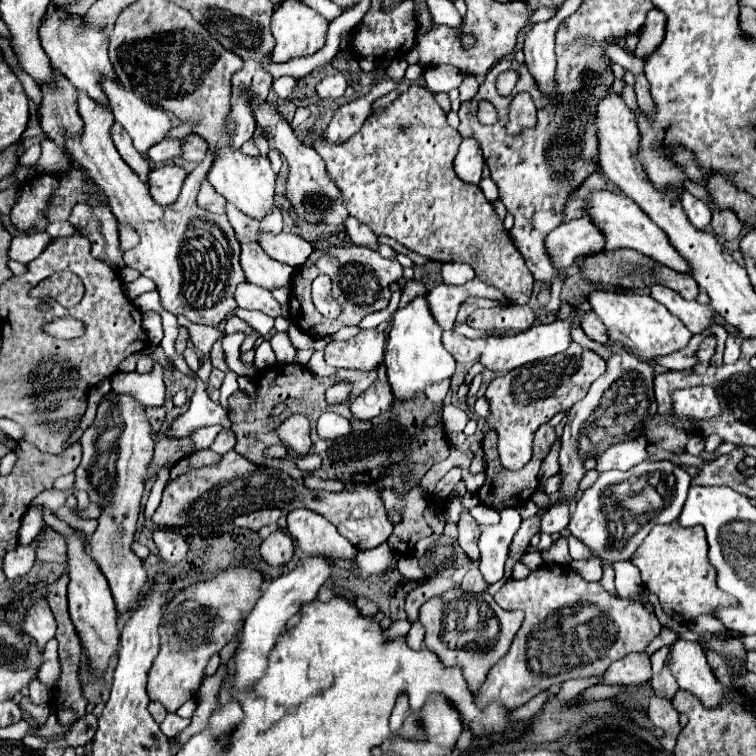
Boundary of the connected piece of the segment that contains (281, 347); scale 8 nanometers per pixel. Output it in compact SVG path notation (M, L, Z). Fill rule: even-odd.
M275 332L273 334L273 352L275 352L279 364L291 364L293 362L295 348L293 348L287 332Z

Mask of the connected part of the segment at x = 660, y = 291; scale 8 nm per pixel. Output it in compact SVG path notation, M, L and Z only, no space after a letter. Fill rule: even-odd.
M651 286L651 296L661 302L673 316L677 316L693 334L703 332L705 328L709 328L711 324L711 316L713 316L713 308L711 306L703 306L695 300L687 302L685 298L681 298L677 292L665 288L665 286Z

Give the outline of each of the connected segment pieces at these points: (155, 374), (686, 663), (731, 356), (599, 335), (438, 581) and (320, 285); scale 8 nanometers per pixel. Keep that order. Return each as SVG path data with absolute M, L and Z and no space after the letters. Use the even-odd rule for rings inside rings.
M151 344L147 350L147 356L153 358L153 368L147 374L117 374L111 376L111 386L113 392L135 394L141 404L149 406L163 406L165 404L165 382L163 382L163 368L155 360L155 350L157 346Z
M677 640L671 644L665 664L673 672L679 688L699 696L707 702L707 708L713 708L723 700L723 696L727 696L725 686L721 686L713 676L705 660L705 652L697 642Z
M735 334L727 336L727 344L725 344L725 364L733 364L739 358L739 342L741 338Z
M585 312L585 316L581 318L581 328L595 342L599 342L599 344L607 344L609 342L609 336L607 336L605 326L601 324L601 320L593 312Z
M435 578L435 580L425 580L423 584L415 586L405 602L405 614L409 622L415 622L419 618L419 608L425 604L425 600L433 598L433 596L441 596L447 590L457 588L457 584L449 578Z
M327 276L316 278L311 287L311 295L316 309L323 315L340 315L341 307L331 295L331 279Z

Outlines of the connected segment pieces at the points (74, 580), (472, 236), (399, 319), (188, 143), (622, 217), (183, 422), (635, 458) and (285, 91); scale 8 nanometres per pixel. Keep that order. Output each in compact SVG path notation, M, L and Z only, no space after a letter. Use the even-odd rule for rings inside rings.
M75 530L67 536L67 574L69 574L69 614L79 632L83 648L89 656L89 666L95 672L103 672L109 664L109 658L117 654L119 648L119 632L117 632L117 610L109 590L109 584L103 572L93 564L93 558L85 550L85 542L81 540L81 532Z
M411 84L411 88L385 110L373 112L361 130L347 142L329 144L325 138L317 138L313 148L325 160L327 172L333 176L337 188L341 188L341 198L345 200L347 212L361 224L369 226L377 236L385 234L407 246L411 252L441 264L465 262L475 270L479 280L501 288L513 304L525 304L533 292L531 272L513 246L509 234L503 230L503 222L497 220L493 206L483 196L481 188L465 184L453 170L453 158L461 140L461 134L447 124L445 112L435 104L433 94L419 84Z
M425 296L415 298L405 308L393 314L393 328L389 332L389 342L385 346L385 366L393 396L397 400L411 400L425 392L429 384L451 378L455 372L453 356L441 344L443 330L435 324Z
M189 134L183 138L181 144L181 158L187 162L201 162L207 154L207 142L201 140L197 134Z
M595 190L589 194L585 214L593 220L593 224L597 224L597 228L601 228L601 234L605 236L605 248L603 248L605 252L619 250L619 248L631 248L631 250L637 250L657 260L663 266L669 266L671 270L689 272L687 262L677 254L675 248L671 248L665 232L657 224L653 224L651 218L645 212L641 212L641 208L625 194L613 194L609 190Z
M197 380L197 388L195 394L189 400L189 410L185 414L181 414L169 428L169 438L183 438L185 434L193 432L195 428L201 426L211 426L211 424L221 424L223 428L230 429L231 422L227 418L227 412L221 404L213 402L207 392L205 392L205 384L201 380Z
M639 438L617 442L597 456L597 470L599 472L629 470L647 458L645 446L647 446L647 442L641 442Z
M291 76L277 78L277 80L273 82L273 88L275 88L275 92L277 92L279 100L287 100L287 98L289 98L289 94L293 92L295 84L297 84L297 80L295 80L295 78L291 78Z

